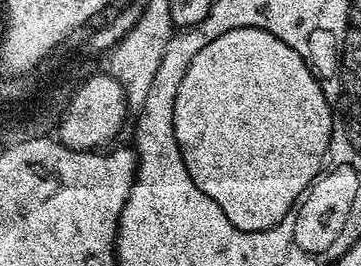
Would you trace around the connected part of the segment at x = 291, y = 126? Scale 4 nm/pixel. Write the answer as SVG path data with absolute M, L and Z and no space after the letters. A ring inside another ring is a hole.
M247 23L247 27L227 27L227 31L219 31L215 39L207 39L195 55L191 55L191 63L183 67L183 79L179 79L179 87L175 87L175 95L171 95L171 139L175 139L175 151L179 151L179 163L183 163L183 171L187 171L187 179L199 184L203 199L218 199L219 216L231 223L231 231L239 231L239 235L267 235L267 231L277 229L281 221L287 220L292 208L298 204L304 194L303 175L299 171L274 171L275 166L299 167L304 163L311 167L314 163L322 164L328 158L331 146L331 113L333 104L327 95L327 87L323 87L323 75L315 71L315 63L295 47L295 43L287 43L283 35L275 35L267 23L259 27L259 23Z

